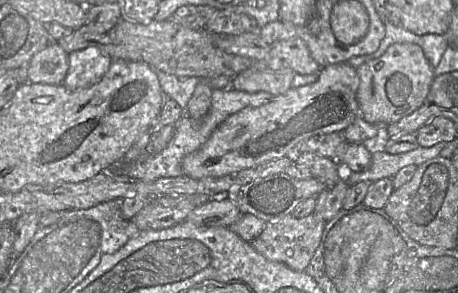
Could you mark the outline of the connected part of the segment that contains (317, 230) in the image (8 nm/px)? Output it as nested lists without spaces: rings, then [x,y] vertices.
[[[314,213],[304,218],[289,214],[277,222],[266,222],[263,232],[251,245],[269,261],[283,263],[295,271],[304,271],[320,243],[325,222]]]

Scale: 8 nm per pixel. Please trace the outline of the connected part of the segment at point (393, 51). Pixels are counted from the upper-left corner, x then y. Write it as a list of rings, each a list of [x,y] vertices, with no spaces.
[[[393,44],[385,53],[357,69],[359,114],[368,123],[387,126],[410,115],[424,103],[434,80],[433,68],[422,48],[415,44]]]

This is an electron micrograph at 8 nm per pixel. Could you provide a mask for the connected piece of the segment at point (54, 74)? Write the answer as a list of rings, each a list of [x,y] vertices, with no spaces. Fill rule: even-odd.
[[[51,41],[46,47],[36,52],[27,67],[28,81],[50,85],[62,84],[69,69],[67,52]]]

